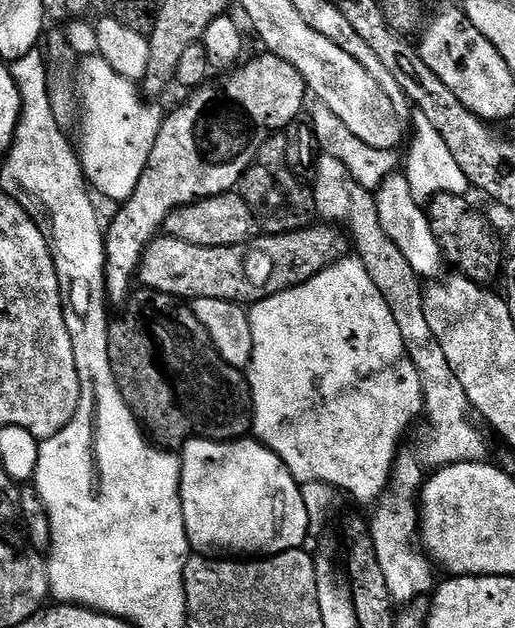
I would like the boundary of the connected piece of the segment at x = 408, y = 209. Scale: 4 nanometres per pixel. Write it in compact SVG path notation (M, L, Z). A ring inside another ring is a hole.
M403 173L390 175L377 188L376 194L374 190L374 209L386 236L390 236L398 252L406 256L406 264L410 264L412 271L424 280L436 275L444 258L446 260L446 254L441 239L437 238L428 222L425 207L410 192L410 184Z

